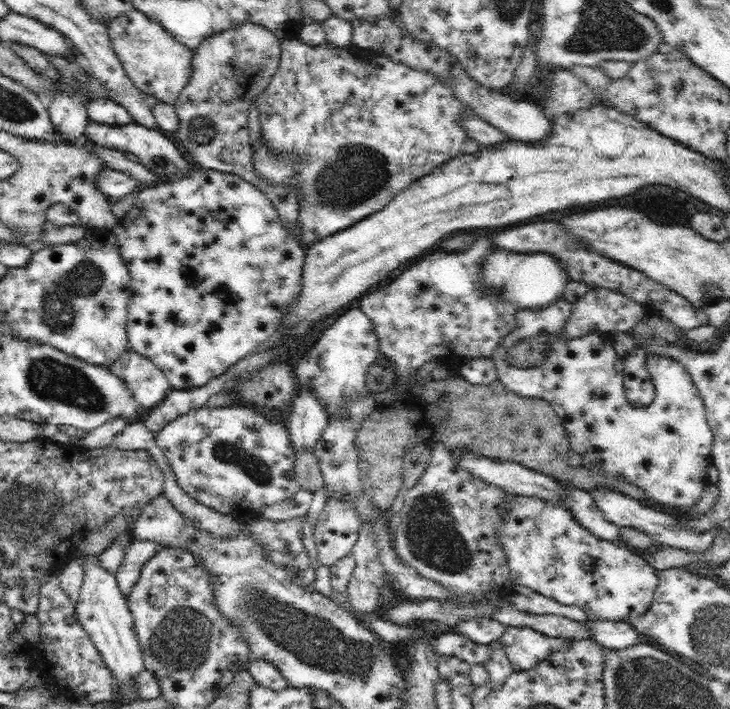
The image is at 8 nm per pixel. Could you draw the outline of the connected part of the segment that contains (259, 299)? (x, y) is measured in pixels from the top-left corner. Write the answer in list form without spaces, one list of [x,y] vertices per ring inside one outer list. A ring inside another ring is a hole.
[[[194,165],[190,172],[184,174],[182,178],[160,180],[156,185],[141,187],[133,201],[132,208],[119,221],[118,226],[113,228],[112,232],[119,242],[122,258],[131,278],[131,295],[128,301],[127,316],[128,347],[135,350],[140,356],[148,358],[160,369],[169,380],[172,390],[204,386],[211,378],[220,376],[242,358],[248,357],[250,353],[278,342],[279,334],[277,332],[280,327],[283,327],[281,326],[283,318],[289,306],[295,303],[301,289],[305,247],[294,237],[294,233],[290,233],[281,224],[272,201],[257,186],[246,182],[241,176]],[[192,270],[196,270],[196,274],[202,276],[204,284],[200,284],[200,278],[194,280],[196,286],[200,286],[200,288],[190,288],[190,286],[194,286],[192,276],[190,276]]]

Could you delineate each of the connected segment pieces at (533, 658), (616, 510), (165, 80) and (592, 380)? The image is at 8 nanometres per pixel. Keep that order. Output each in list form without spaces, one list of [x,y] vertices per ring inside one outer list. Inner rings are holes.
[[[508,627],[501,640],[504,652],[510,659],[514,671],[528,670],[544,660],[549,654],[564,650],[572,644],[570,639],[548,637],[527,627]]]
[[[606,487],[591,490],[589,493],[594,497],[597,507],[603,512],[608,522],[617,524],[619,527],[628,526],[645,532],[658,547],[668,545],[672,548],[688,550],[698,555],[703,555],[713,543],[713,532],[694,530],[682,520],[678,520],[664,513],[664,511],[644,506],[644,504],[640,503],[640,500],[630,497],[630,495]]]
[[[134,8],[111,20],[107,27],[111,47],[134,87],[142,94],[174,105],[181,91],[190,82],[195,51],[178,42],[157,20],[148,18],[142,11]]]
[[[562,296],[548,306],[518,310],[515,316],[516,328],[503,338],[491,356],[499,381],[520,396],[538,397],[551,403],[556,414],[563,420],[571,450],[580,454],[583,460],[583,469],[592,472],[596,470],[597,474],[601,470],[614,478],[625,478],[630,484],[644,490],[647,498],[652,498],[660,504],[692,507],[700,500],[704,489],[710,484],[708,466],[713,462],[711,455],[713,432],[707,423],[703,398],[693,383],[690,373],[672,357],[649,353],[646,357],[646,371],[655,386],[656,400],[652,408],[650,404],[644,408],[630,406],[624,396],[623,387],[625,359],[616,355],[612,345],[612,335],[597,332],[578,338],[563,336],[563,324],[570,318],[572,307],[573,303]],[[536,335],[554,335],[547,362],[539,367],[529,368],[512,365],[508,360],[508,353],[512,346],[518,341]]]

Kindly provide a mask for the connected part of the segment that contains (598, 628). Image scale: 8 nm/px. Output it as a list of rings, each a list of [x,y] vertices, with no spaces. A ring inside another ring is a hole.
[[[586,620],[591,639],[606,649],[624,649],[643,642],[636,630],[624,621],[588,621]]]

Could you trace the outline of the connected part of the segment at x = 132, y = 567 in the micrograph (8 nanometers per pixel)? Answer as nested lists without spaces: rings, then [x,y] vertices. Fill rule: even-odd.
[[[135,539],[131,542],[130,546],[124,550],[124,561],[115,572],[115,578],[119,590],[123,592],[127,598],[136,585],[136,581],[138,581],[144,563],[152,558],[152,555],[156,554],[156,550],[162,547],[160,543]]]

